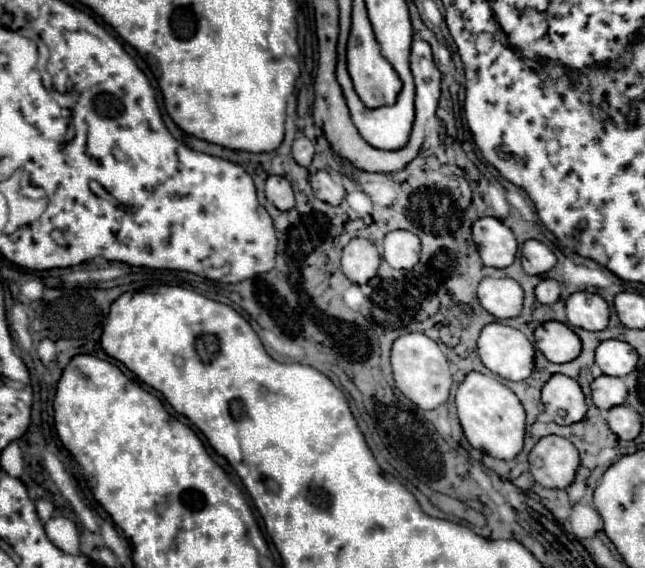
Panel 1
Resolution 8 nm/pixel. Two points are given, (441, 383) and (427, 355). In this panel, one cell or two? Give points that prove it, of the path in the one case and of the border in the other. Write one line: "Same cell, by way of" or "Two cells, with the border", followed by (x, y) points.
Same cell, by way of (442, 365)

